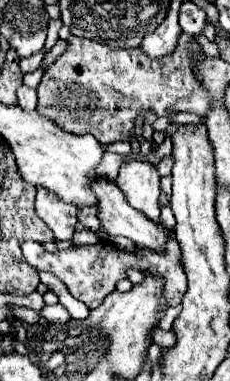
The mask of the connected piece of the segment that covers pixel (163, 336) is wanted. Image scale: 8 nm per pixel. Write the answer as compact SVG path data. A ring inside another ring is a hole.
M156 329L156 331L154 331L152 341L154 341L154 343L158 343L160 347L172 347L172 345L174 345L174 341L176 341L176 337L174 337L174 333L172 333L172 331Z

